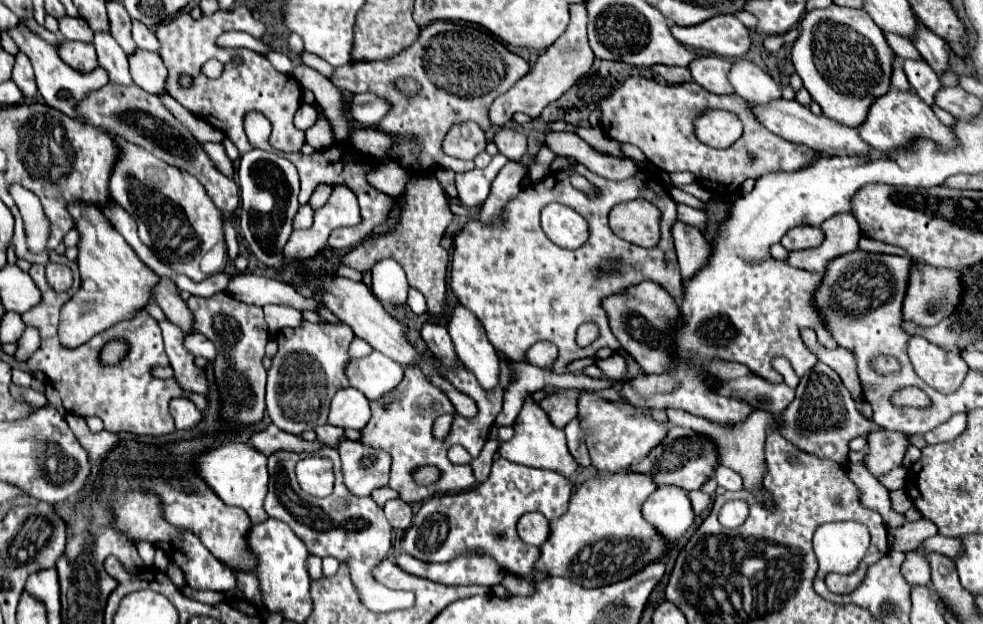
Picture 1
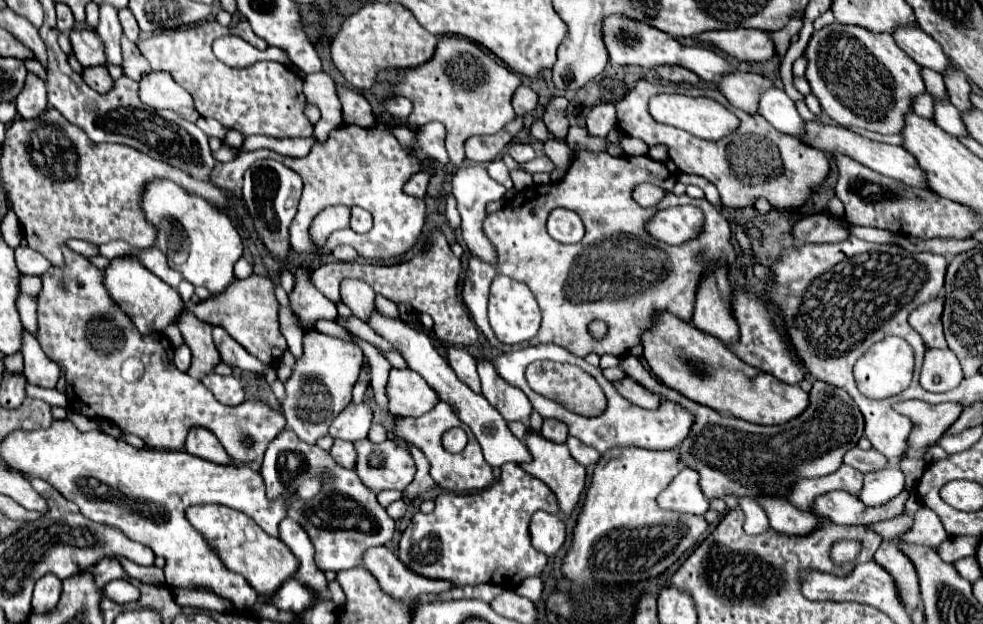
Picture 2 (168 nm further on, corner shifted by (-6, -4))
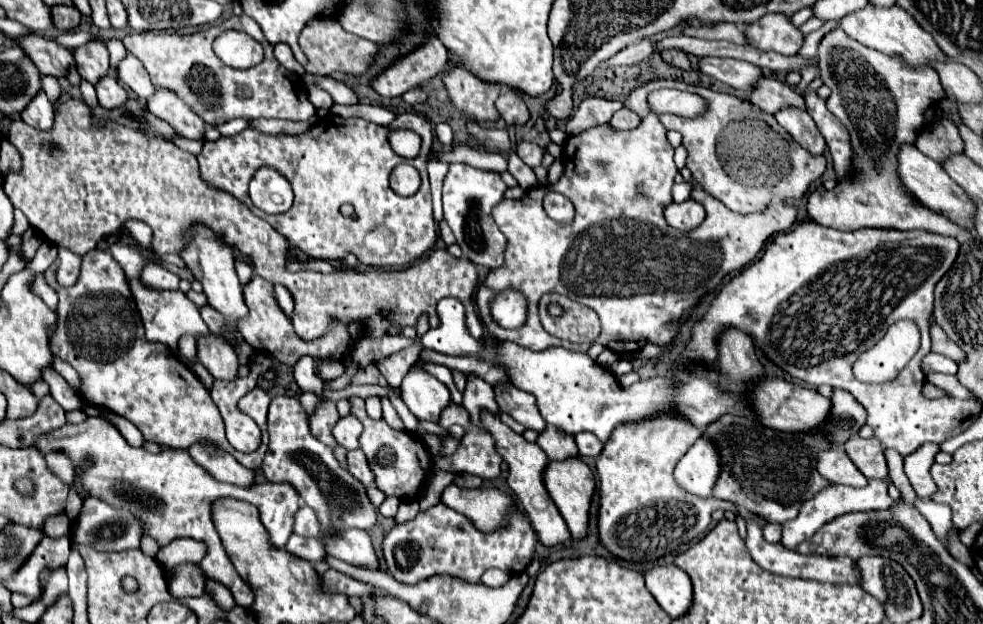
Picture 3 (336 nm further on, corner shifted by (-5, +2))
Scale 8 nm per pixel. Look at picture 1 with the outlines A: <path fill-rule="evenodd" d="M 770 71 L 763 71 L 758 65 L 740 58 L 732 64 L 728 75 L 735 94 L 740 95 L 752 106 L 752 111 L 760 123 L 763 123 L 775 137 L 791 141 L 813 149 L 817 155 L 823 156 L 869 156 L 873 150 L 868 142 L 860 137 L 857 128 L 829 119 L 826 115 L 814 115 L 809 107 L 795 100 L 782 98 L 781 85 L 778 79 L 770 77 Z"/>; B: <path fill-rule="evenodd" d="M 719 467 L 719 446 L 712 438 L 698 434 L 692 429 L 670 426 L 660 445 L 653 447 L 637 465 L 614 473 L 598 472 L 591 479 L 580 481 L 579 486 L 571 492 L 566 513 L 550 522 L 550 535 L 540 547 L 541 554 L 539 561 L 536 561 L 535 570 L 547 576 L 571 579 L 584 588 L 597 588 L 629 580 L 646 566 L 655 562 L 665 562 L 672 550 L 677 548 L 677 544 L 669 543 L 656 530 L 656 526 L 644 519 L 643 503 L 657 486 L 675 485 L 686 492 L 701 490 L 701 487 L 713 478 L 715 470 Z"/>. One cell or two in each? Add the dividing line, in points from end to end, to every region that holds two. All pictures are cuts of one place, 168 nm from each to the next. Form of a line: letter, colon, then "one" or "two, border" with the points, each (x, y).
A: two, border (781, 98), (761, 106), (756, 104), (752, 106)
B: two, border (628, 470), (647, 473), (653, 479), (656, 486)

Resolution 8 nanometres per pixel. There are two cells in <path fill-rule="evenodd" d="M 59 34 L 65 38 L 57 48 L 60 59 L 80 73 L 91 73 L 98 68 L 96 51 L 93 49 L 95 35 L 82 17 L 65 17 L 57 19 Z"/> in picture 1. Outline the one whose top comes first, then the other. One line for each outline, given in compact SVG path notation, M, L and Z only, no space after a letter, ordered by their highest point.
M65 17L57 19L59 23L59 34L68 41L83 42L84 44L93 44L93 37L95 35L88 23L82 17Z
M64 40L57 48L60 59L80 73L91 73L98 68L93 44Z

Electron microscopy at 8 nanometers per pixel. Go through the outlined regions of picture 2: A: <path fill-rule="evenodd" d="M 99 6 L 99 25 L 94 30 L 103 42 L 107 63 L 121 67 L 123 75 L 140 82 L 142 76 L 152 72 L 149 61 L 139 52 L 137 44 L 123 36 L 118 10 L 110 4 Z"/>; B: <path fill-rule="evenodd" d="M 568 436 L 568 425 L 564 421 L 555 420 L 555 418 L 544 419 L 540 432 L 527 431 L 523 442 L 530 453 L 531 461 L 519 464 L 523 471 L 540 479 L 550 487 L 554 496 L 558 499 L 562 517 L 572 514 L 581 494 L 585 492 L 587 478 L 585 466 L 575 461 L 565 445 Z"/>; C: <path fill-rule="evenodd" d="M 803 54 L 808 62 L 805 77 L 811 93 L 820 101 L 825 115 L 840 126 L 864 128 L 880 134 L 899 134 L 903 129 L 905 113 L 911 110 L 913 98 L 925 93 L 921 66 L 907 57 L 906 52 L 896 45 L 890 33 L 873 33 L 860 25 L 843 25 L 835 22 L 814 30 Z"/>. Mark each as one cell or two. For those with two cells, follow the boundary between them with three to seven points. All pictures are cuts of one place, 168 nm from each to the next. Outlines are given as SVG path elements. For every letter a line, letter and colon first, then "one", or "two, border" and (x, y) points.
A: two, border (122, 35), (120, 37), (121, 67)
B: two, border (539, 433), (550, 440), (564, 443)
C: one

